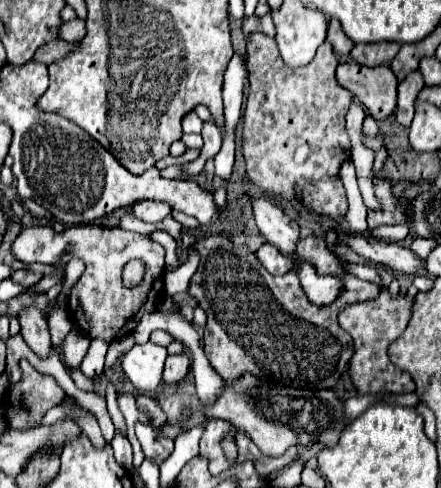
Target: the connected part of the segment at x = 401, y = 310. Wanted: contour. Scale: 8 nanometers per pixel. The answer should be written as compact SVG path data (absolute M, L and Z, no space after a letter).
M386 289L372 299L372 301L362 301L346 307L338 321L344 331L352 335L354 341L354 355L350 359L350 375L360 393L404 393L404 391L414 391L414 381L412 377L396 369L396 365L390 363L388 359L388 347L392 341L396 341L408 321L410 321L410 309L412 309L412 299L406 297L390 297Z

